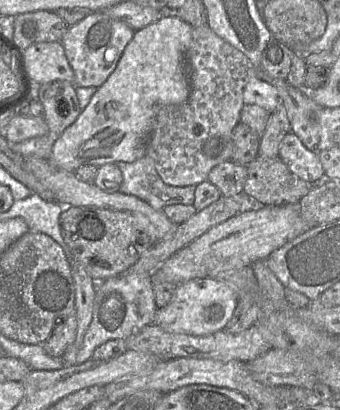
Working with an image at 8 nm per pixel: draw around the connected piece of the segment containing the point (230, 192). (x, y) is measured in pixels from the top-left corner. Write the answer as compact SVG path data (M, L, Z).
M226 161L211 169L207 181L215 185L222 196L234 197L242 194L246 178L246 165Z

